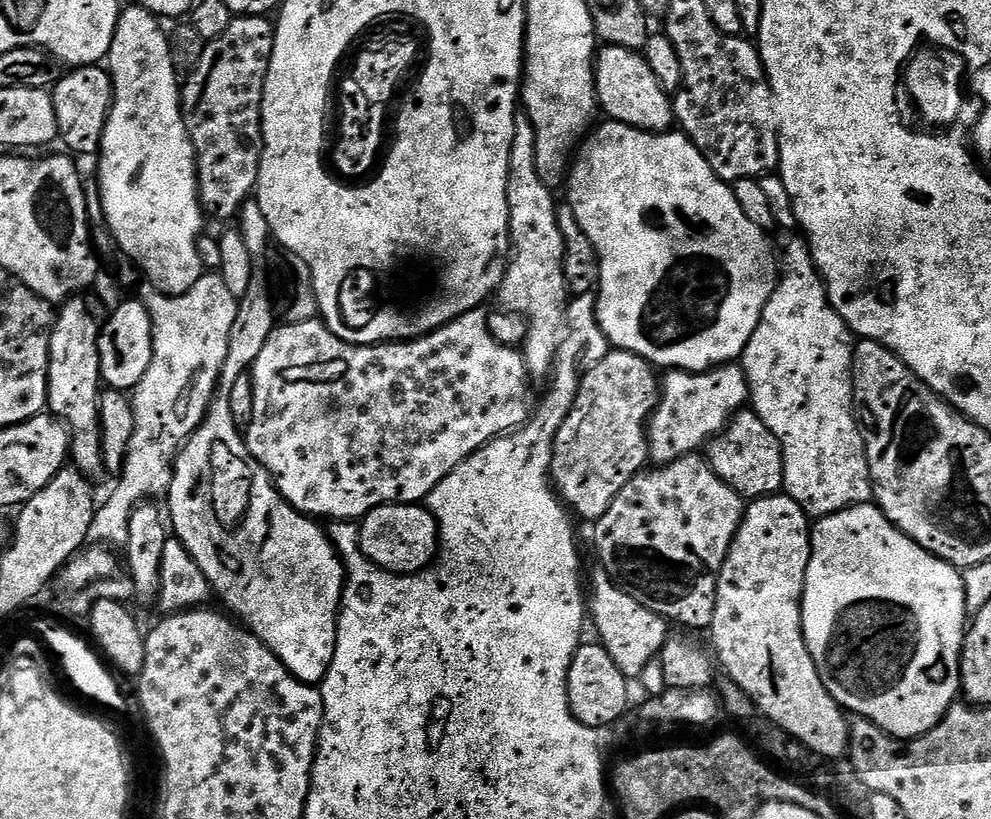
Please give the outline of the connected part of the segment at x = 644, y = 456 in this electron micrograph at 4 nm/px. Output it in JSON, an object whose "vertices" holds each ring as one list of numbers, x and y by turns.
{"vertices":[[609,350,602,362,580,377,576,401,552,447,550,480,561,501,582,519,600,520,618,490,645,471,650,460,648,422,660,402,662,387,656,375,657,369,638,354]]}

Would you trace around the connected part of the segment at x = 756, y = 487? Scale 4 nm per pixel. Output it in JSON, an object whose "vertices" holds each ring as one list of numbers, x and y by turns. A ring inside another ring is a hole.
{"vertices":[[741,410,728,421,728,427,712,437,706,448,708,465,745,501,777,495,784,487,784,455,776,435,751,410]]}

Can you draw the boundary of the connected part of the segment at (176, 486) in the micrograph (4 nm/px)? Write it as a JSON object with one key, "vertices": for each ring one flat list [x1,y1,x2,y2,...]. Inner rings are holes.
{"vertices":[[255,198,244,201,244,209,240,212,238,223,240,223,238,224,238,230,246,241,247,249,250,250,252,258,250,290,245,296,239,297,234,326,230,330,230,346,226,350,226,362,222,362,220,380,216,384,216,394,212,397,208,413,204,416,204,421,196,428,196,433,176,453,176,459,172,466,172,481,166,493,166,501,168,500,166,512,170,517,170,528,174,533,175,539,181,540,186,546,186,550,194,558,194,562,198,562,198,566,202,566,202,574,206,574,208,585,210,585,217,597,220,595,221,602,229,608,227,611,249,632,254,633,289,668,297,680,301,680,303,684,319,685,325,674,328,673,328,667,334,658,334,650,336,649,336,617,340,611,340,599,344,593,344,561,341,560,340,553,336,551,332,544,329,533,325,529,323,532,316,525,319,523,313,517,297,512,281,496,279,490,276,489,276,485,272,483,272,478,268,475,268,471,250,454,247,439,242,435,241,429,236,428,234,416,230,412,230,392,234,387,234,382,251,369,253,362,258,358,258,354,262,354,262,346,266,346,266,338,270,338,270,334,278,327,278,319,276,320,276,312,278,316,278,304,276,308,276,272,272,269,271,262,268,261,268,240,270,244,273,234,266,222,266,214,262,214,262,206]]}

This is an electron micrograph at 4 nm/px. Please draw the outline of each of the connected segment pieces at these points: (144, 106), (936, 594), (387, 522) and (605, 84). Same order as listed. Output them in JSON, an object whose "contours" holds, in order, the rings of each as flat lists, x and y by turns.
{"contours":[[[139,6,133,8,125,7,120,13,116,23,116,33,114,42,110,46,106,57,106,67,112,74,112,108,108,111,108,121,104,127,104,137,100,143,98,161,100,160,100,204,104,207,104,216,106,227,116,241,116,247,121,253,125,252,127,259,131,261,137,269,140,268,148,275,148,280,153,289,159,290,166,296,180,296,183,292,188,292,198,283,202,275,202,265,198,246,202,233,205,231,204,220,206,213,200,203,200,178,196,175,196,151,194,142,188,133,188,127,184,121,184,112,180,109,180,94,182,91,181,81,178,79,178,73,174,62,172,61,172,45,170,43,169,33,164,32,161,17,156,16,150,10]],[[875,503,855,504,853,508,844,508,829,516,821,516,812,528,812,553,810,566,806,570,804,583,804,601,800,603,802,626,804,627,804,641,818,666,818,674,830,690,830,694,837,700,845,713,861,720,874,722,890,736,897,740,916,740,922,734,934,730,938,722,944,720,944,715,957,703,961,695,960,690,960,652,964,648,964,634,966,621,970,613,966,606,964,593,964,578,961,569,955,568,944,560,939,560,922,546,918,546,906,534,902,534,894,527]],[[383,504,359,521,360,549,379,568,397,574,422,572,437,559,440,530,427,507,420,504]],[[604,46,599,49,596,62,596,98,609,121,617,124,629,124,632,128,641,128,643,132,666,132,674,124,674,104,669,93,658,86,658,78,654,78,654,70,644,61,640,52,631,52,629,48]]]}

